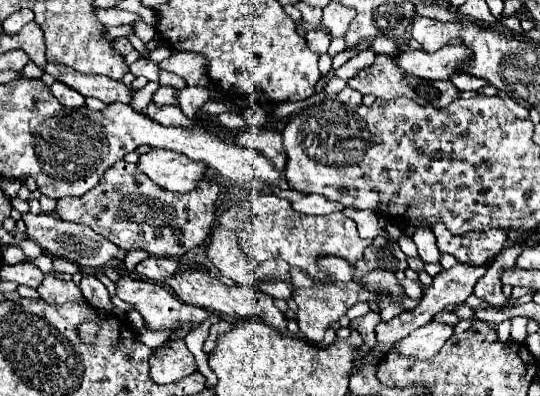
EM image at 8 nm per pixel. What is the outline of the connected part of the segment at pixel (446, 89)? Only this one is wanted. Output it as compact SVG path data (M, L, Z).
M378 54L376 62L368 68L364 68L362 72L358 72L354 78L348 80L348 86L362 92L362 94L374 94L378 98L412 98L414 102L422 104L422 106L436 106L436 108L444 108L450 102L454 102L456 98L460 98L460 90L450 82L450 80L440 80L440 82L428 82L428 80L420 80L416 76L404 74L398 66L396 66L396 58L388 56L388 54Z

